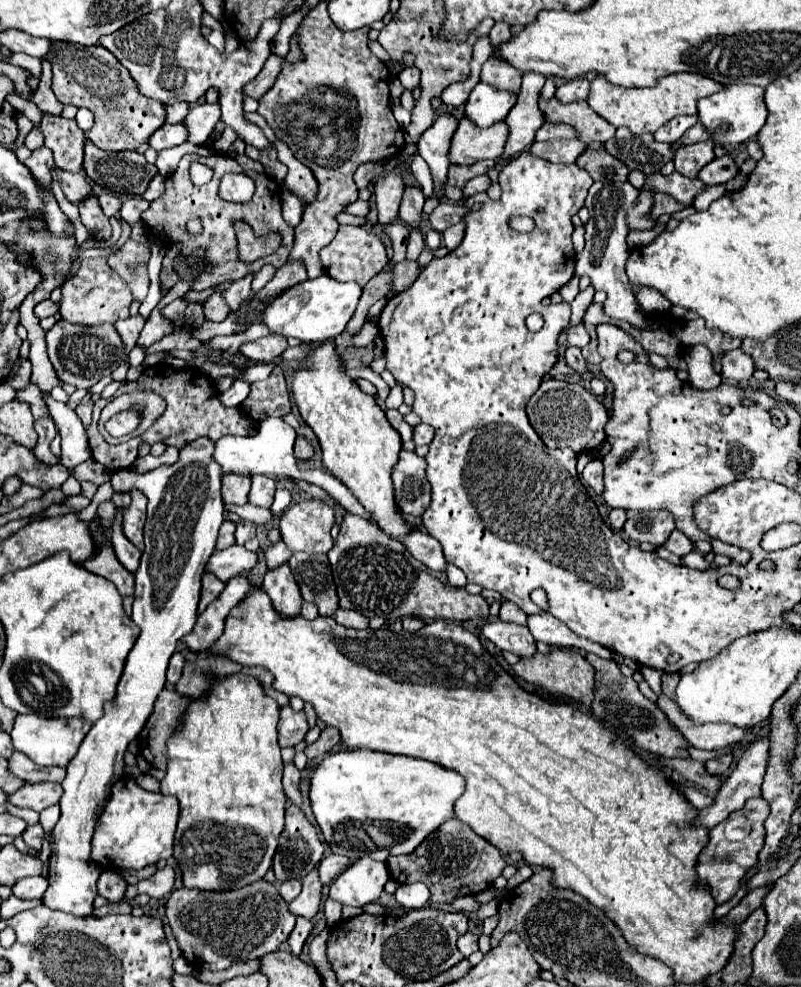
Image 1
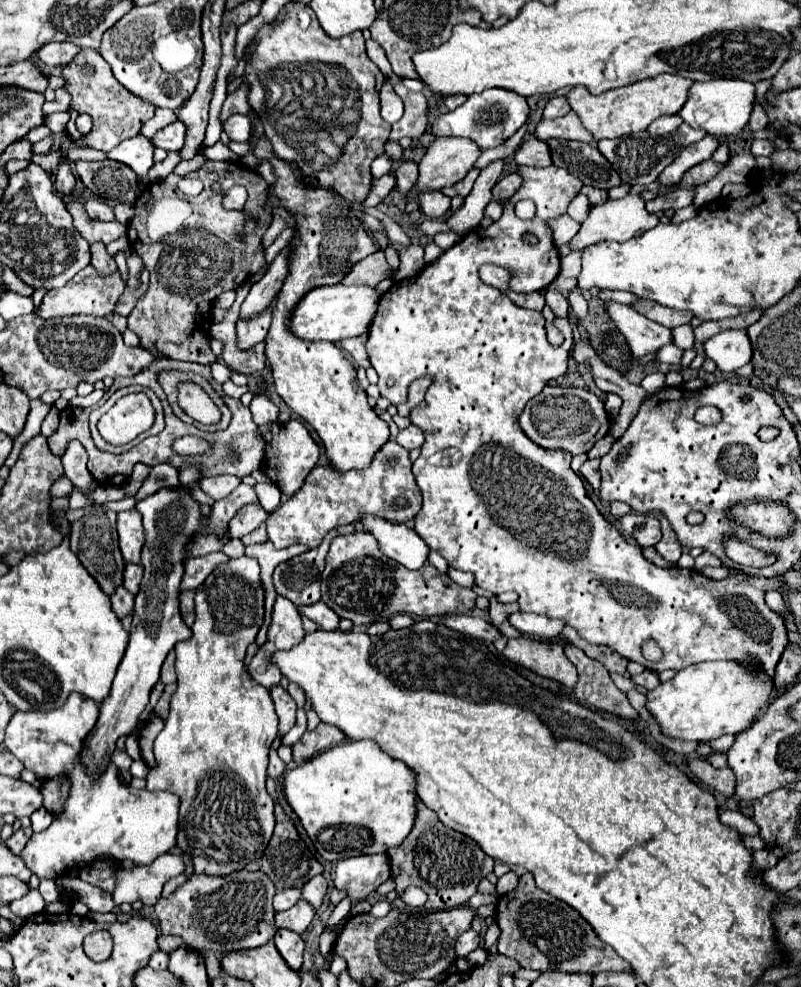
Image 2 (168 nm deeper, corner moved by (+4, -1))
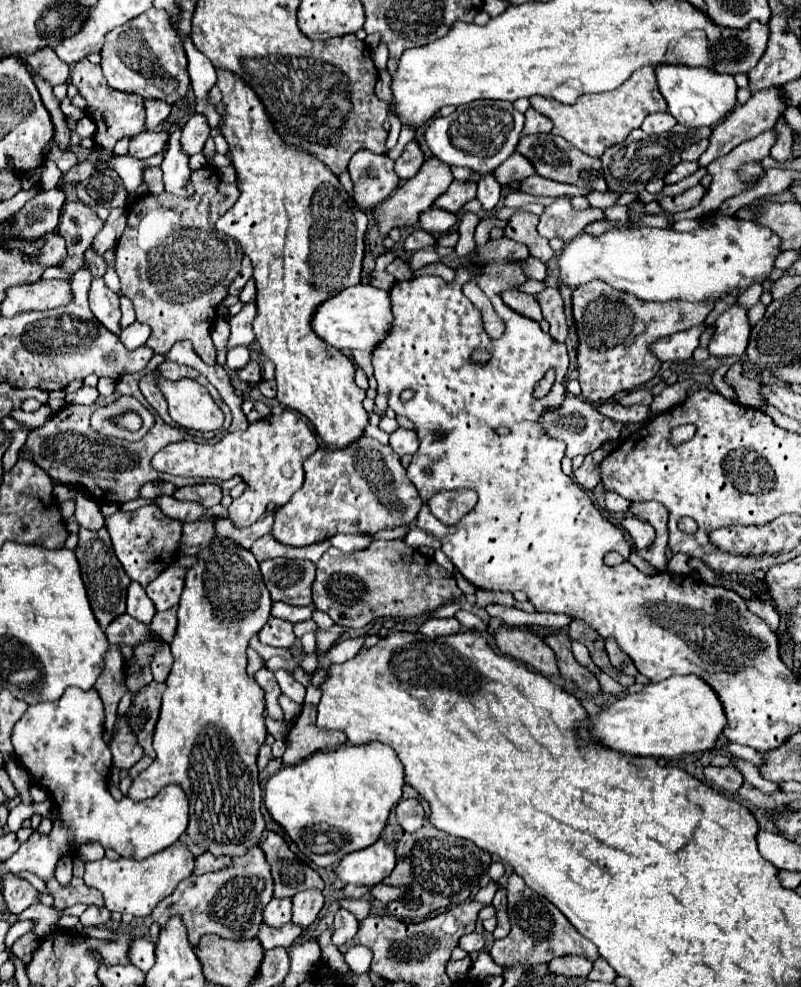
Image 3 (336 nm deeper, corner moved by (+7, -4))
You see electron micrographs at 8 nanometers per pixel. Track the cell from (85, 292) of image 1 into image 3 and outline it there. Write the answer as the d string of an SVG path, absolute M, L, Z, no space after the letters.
M51 279L35 281L31 285L13 287L7 293L7 299L1 303L3 317L15 317L25 311L47 311L55 307L69 305L73 301L71 279Z

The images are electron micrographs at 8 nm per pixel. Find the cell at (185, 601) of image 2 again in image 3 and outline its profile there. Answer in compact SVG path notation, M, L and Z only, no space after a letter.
M177 607L155 613L155 617L151 621L151 631L157 633L165 643L171 643L175 631L177 631Z

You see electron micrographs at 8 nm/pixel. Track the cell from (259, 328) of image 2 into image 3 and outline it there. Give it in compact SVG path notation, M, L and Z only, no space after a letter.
M239 345L239 347L235 347L235 349L229 349L229 353L227 353L227 367L229 369L241 369L243 365L247 365L247 361L251 359L251 355L249 355L249 347L245 347L245 345Z

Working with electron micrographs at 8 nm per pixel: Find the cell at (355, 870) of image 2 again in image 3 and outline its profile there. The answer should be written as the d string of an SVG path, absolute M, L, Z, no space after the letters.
M377 841L369 849L349 853L337 867L337 877L343 883L367 885L381 883L395 869L395 851L391 845Z

